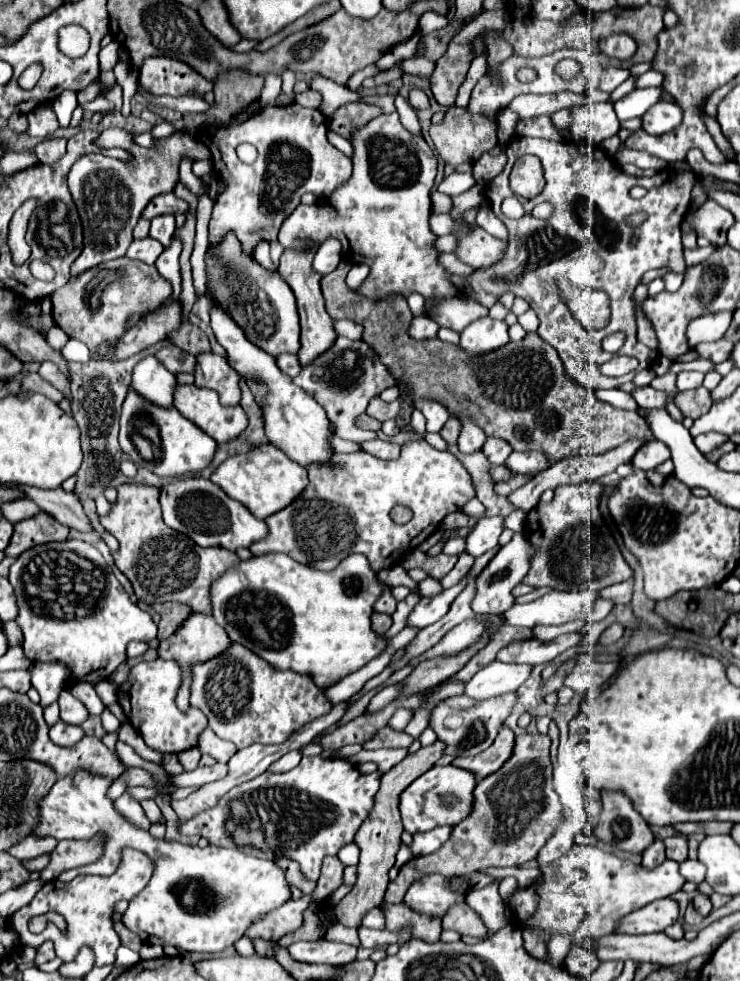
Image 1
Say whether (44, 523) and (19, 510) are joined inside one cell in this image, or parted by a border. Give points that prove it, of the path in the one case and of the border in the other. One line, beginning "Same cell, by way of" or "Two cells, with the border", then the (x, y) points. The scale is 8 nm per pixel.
Two cells, with the border (14, 524), (17, 524), (19, 521), (24, 521), (25, 519), (29, 519), (29, 517), (37, 516), (37, 513), (40, 513), (40, 510)

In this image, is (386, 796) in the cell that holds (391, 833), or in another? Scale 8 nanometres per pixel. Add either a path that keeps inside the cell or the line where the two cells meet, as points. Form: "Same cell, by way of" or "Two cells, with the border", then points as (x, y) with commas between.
Same cell, by way of (388, 815)

